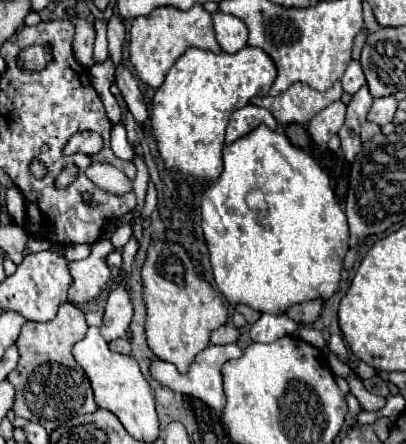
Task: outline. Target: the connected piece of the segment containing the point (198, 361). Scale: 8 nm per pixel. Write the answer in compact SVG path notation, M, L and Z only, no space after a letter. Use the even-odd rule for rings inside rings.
M209 344L205 350L201 350L195 356L195 360L189 366L189 372L185 372L185 374L177 372L175 364L159 360L159 358L153 358L153 362L149 366L149 372L151 372L151 378L157 380L159 384L163 384L163 386L167 386L167 388L171 388L175 392L181 392L181 394L187 394L187 396L195 396L195 398L203 400L207 406L211 406L217 412L221 412L223 406L225 406L225 392L223 392L223 382L221 382L221 366L227 360L239 358L239 356L241 356L241 348L237 344L225 344L225 346Z

